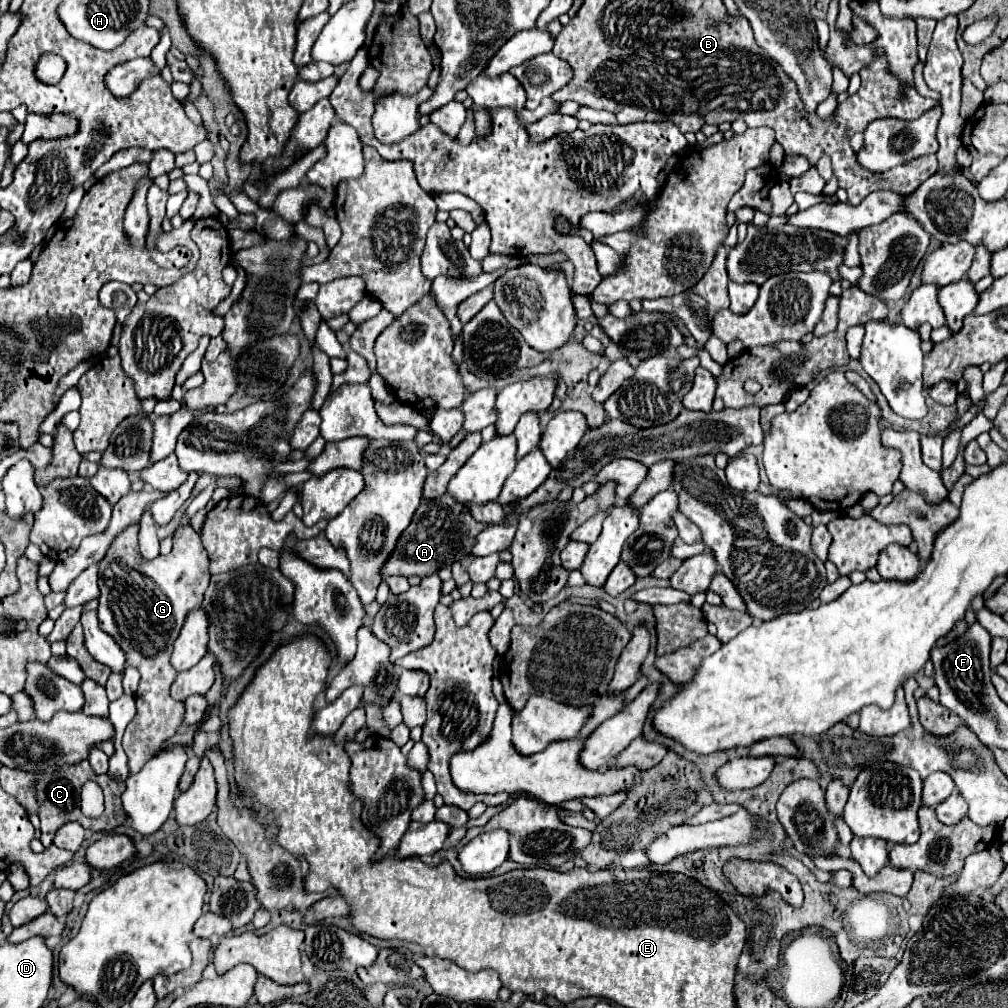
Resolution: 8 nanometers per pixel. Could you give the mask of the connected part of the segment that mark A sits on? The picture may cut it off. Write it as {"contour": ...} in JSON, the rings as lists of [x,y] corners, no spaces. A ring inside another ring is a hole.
{"contour":[[[444,494],[442,498],[434,498],[434,500],[422,498],[410,526],[402,532],[402,538],[398,538],[398,546],[394,548],[394,554],[390,554],[390,558],[384,562],[382,578],[394,574],[428,576],[428,574],[436,574],[444,566],[450,568],[450,564],[460,562],[470,554],[474,546],[474,538],[488,526],[490,524],[478,522],[470,514],[470,508],[458,506],[458,502],[450,498],[450,494]]]}

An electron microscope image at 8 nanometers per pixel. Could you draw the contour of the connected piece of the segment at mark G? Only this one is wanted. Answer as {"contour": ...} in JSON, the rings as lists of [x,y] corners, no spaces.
{"contour":[[[130,526],[116,536],[100,562],[100,578],[116,580],[98,582],[100,626],[118,642],[118,646],[122,646],[126,664],[134,666],[142,676],[136,690],[136,716],[122,738],[130,774],[142,770],[142,766],[154,756],[154,750],[158,750],[162,742],[170,740],[184,720],[184,702],[170,698],[170,684],[176,678],[176,670],[170,666],[170,650],[186,614],[198,608],[210,582],[210,558],[198,532],[192,526],[184,526],[174,532],[172,540],[169,554],[145,560],[142,554],[138,554],[138,526]]]}

